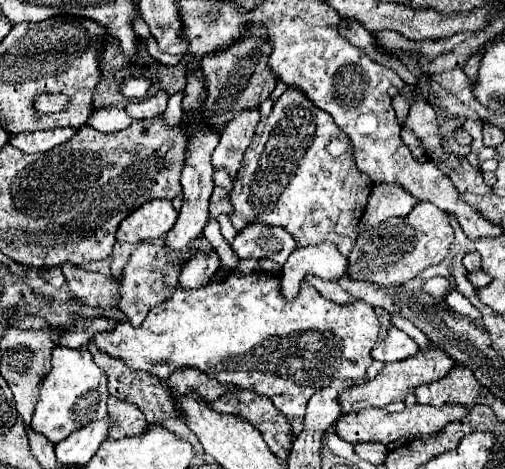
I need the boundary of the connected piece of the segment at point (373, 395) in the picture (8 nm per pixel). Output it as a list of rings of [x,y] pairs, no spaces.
[[[433,344],[427,354],[419,352],[417,356],[411,356],[411,358],[405,358],[405,360],[399,360],[399,362],[387,364],[373,380],[365,380],[363,384],[353,384],[353,386],[345,388],[341,392],[341,396],[339,396],[341,412],[349,414],[349,412],[355,412],[355,410],[361,410],[361,408],[369,408],[369,406],[383,408],[389,402],[403,400],[409,388],[417,388],[419,384],[427,384],[427,382],[435,382],[435,380],[443,378],[451,370],[453,364],[455,362]]]

